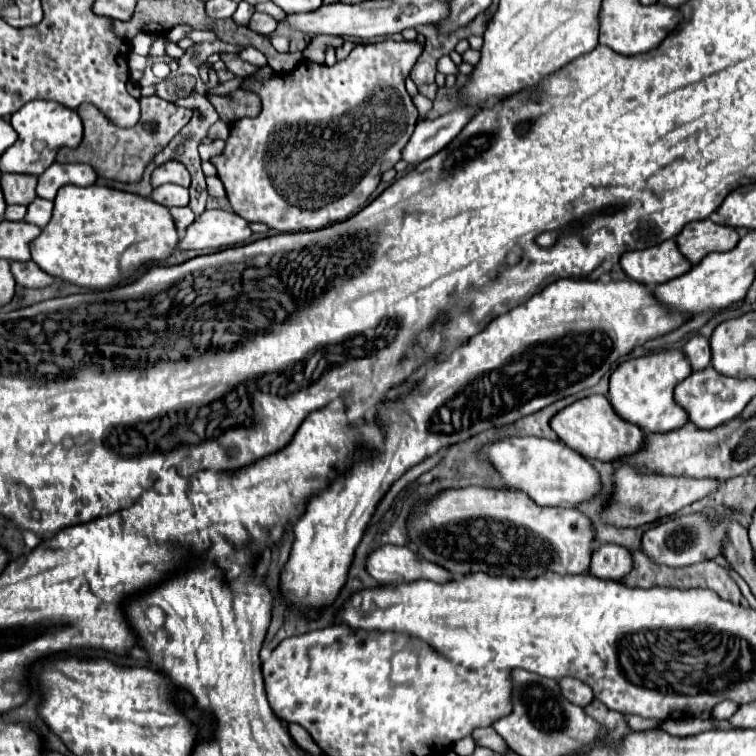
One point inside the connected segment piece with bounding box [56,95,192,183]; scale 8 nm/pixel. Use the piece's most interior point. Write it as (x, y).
(121, 154)

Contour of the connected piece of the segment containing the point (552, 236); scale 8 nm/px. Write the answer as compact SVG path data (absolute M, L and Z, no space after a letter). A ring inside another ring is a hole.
M544 231L536 237L536 245L538 247L552 247L556 241L558 241L558 231Z

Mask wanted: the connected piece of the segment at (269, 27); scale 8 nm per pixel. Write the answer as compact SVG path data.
M254 13L250 19L250 29L260 35L272 35L276 25L278 25L278 21L266 13Z

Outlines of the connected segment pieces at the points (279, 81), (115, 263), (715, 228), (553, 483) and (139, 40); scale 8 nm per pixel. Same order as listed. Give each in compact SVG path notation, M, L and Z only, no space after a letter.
M386 39L386 41L380 41L380 43L372 43L372 45L356 45L352 49L352 53L344 61L338 61L332 67L320 65L320 63L314 63L314 61L302 61L298 67L294 67L288 73L274 73L274 75L266 77L266 79L254 79L254 75L246 77L242 81L242 89L256 91L256 95L262 101L262 111L260 111L258 117L252 117L252 119L250 117L242 117L238 121L234 121L230 125L230 137L226 139L224 151L210 159L210 163L218 171L220 181L226 187L226 195L228 195L228 201L232 205L232 211L238 213L240 217L244 217L246 221L266 223L270 229L274 229L278 233L314 231L314 229L322 229L322 227L328 227L332 223L344 221L344 219L352 217L354 213L358 213L366 205L366 201L374 193L374 189L378 187L378 183L382 179L382 173L392 169L402 159L402 149L406 147L406 143L408 143L408 139L410 139L410 135L412 135L412 131L416 127L418 111L416 111L416 107L412 103L412 97L408 95L408 91L404 87L404 81L410 75L410 69L416 63L416 59L420 57L420 53L422 53L422 45L418 45L416 41L396 43L396 41Z
M66 185L58 191L54 199L52 219L36 237L36 241L30 243L30 251L32 251L32 261L52 277L88 289L110 289L120 285L122 281L128 281L146 263L170 257L176 245L178 245L178 233L174 227L174 219L164 205L158 205L148 197L140 197L110 187Z
M710 219L688 223L676 237L678 249L692 263L698 263L712 251L730 251L736 247L740 235L728 225L716 225Z
M510 437L484 447L478 459L492 463L508 489L528 493L540 507L576 507L582 501L596 497L602 491L600 473L578 451L562 441L540 437Z
M138 33L138 35L130 41L130 47L132 47L132 51L138 53L138 55L148 55L152 43L154 43L158 37L160 37L160 35L156 35L156 33Z

